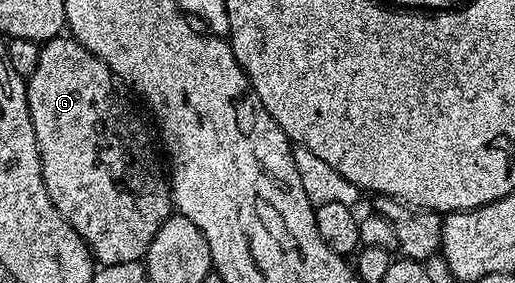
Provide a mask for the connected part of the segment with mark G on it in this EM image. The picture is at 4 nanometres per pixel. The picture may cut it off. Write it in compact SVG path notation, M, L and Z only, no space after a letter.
M70 37L49 39L40 46L39 52L41 61L37 61L37 73L26 80L26 85L45 189L49 189L49 197L53 205L57 205L61 217L65 217L87 242L96 264L108 267L138 263L173 213L171 184L164 164L163 167L159 164L160 152L157 147L155 152L142 117L123 100L120 84L105 61Z

